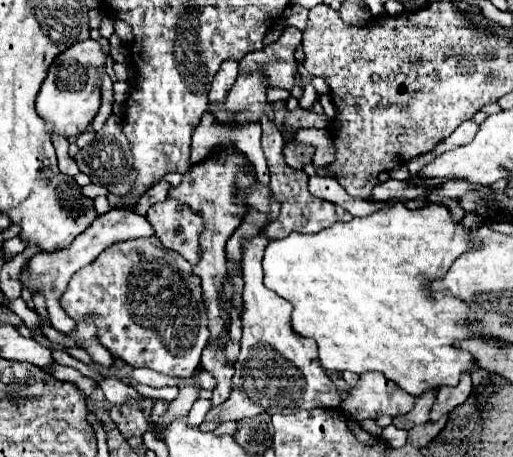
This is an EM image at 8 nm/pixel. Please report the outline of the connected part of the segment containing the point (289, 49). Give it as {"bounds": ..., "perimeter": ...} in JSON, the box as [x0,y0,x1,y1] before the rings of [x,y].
{"bounds":[239,27,303,99],"perimeter":[[[285,27],[281,37],[267,45],[261,51],[247,53],[247,57],[239,63],[243,71],[261,71],[263,77],[269,81],[269,85],[279,85],[287,91],[295,87],[295,97],[301,99],[303,87],[297,85],[297,63],[293,59],[295,47],[301,43],[301,31],[295,27]]]}

